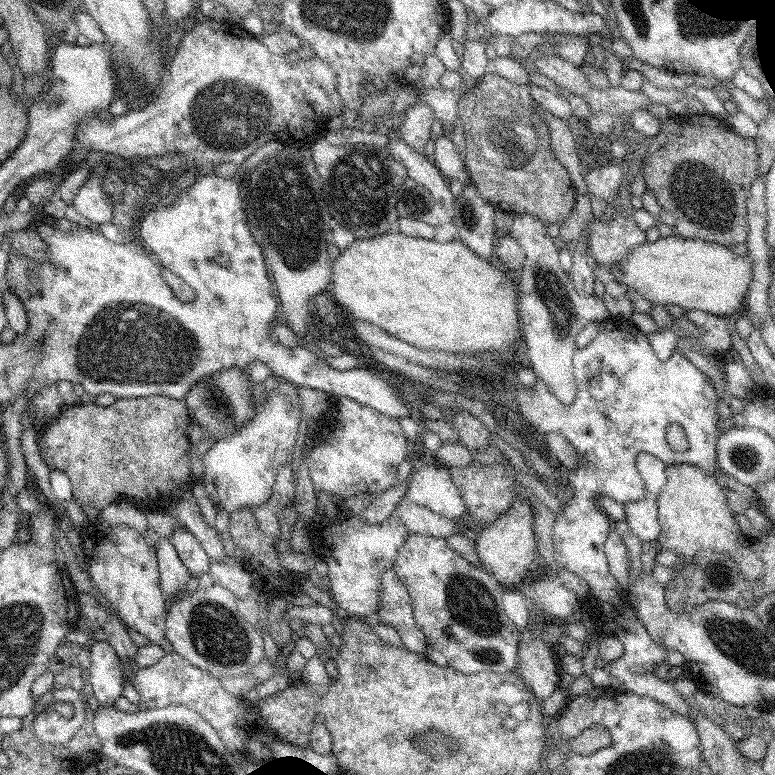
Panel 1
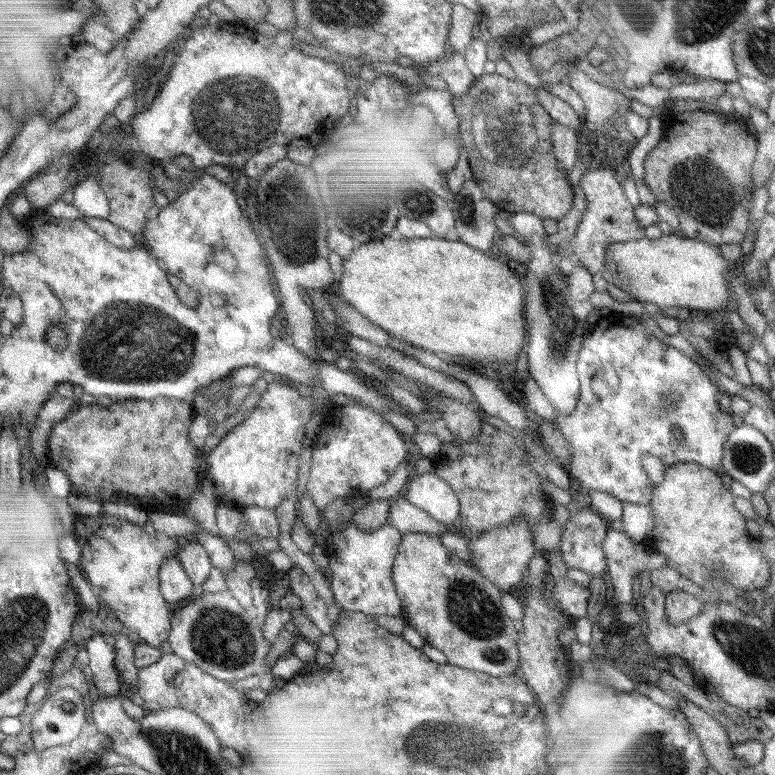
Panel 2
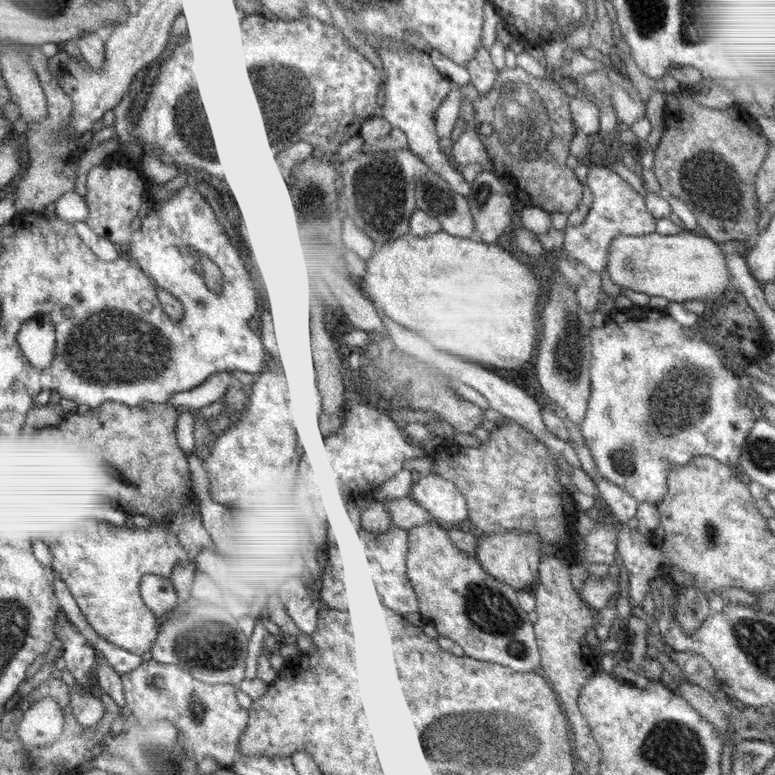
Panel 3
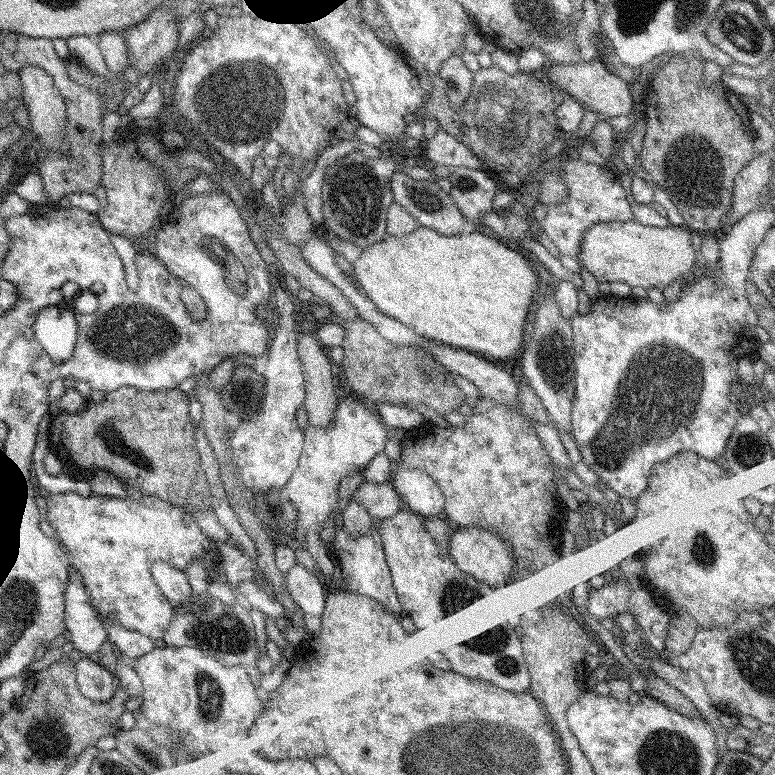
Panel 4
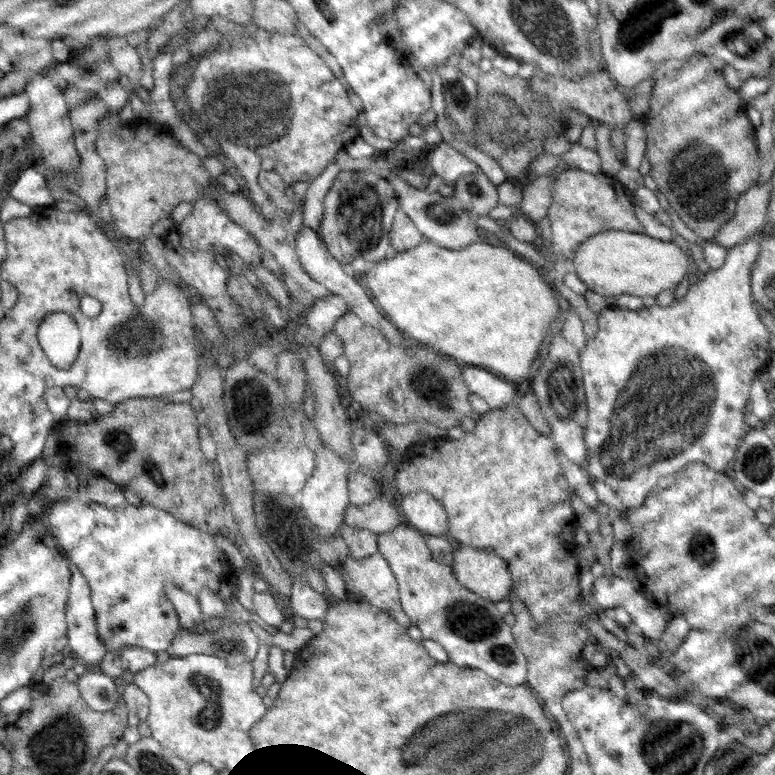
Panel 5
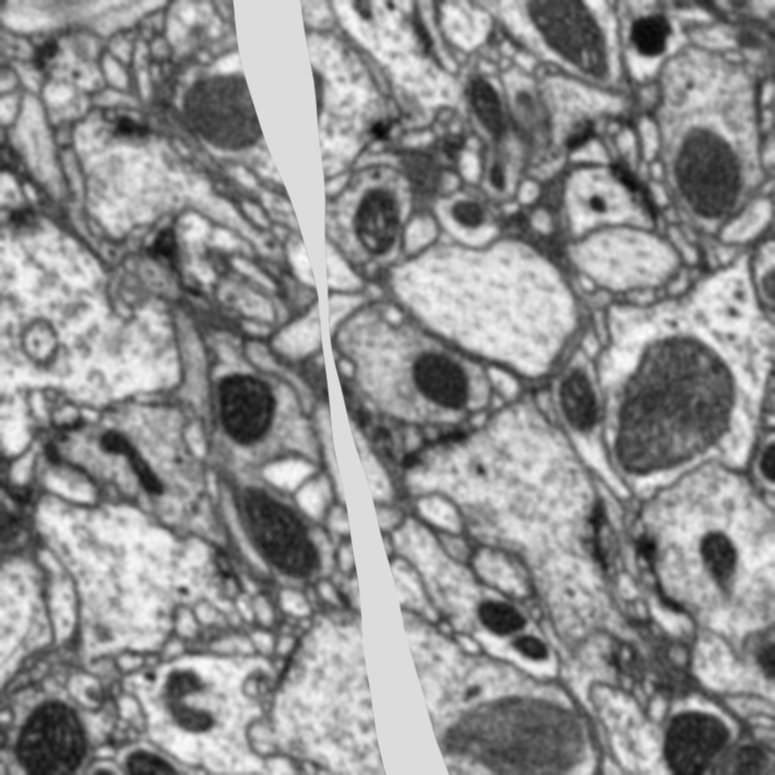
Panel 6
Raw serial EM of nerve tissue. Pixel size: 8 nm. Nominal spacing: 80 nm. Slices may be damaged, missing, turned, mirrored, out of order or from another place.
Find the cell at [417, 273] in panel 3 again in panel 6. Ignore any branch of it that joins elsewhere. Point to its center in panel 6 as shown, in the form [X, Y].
[509, 303]

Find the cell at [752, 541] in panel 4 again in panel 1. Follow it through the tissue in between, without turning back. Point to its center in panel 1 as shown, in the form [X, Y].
[693, 512]

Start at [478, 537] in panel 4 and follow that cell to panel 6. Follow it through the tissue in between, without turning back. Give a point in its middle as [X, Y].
[502, 570]

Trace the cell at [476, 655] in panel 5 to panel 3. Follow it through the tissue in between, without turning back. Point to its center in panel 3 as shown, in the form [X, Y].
[460, 599]

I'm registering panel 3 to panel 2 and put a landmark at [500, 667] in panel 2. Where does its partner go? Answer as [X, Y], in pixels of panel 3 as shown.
[519, 661]

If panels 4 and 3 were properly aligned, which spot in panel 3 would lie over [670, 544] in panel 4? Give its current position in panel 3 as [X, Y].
[679, 531]

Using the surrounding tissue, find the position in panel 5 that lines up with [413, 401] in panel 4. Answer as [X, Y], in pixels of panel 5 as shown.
[421, 416]

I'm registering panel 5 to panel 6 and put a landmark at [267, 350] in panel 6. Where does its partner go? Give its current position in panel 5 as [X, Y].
[270, 349]

